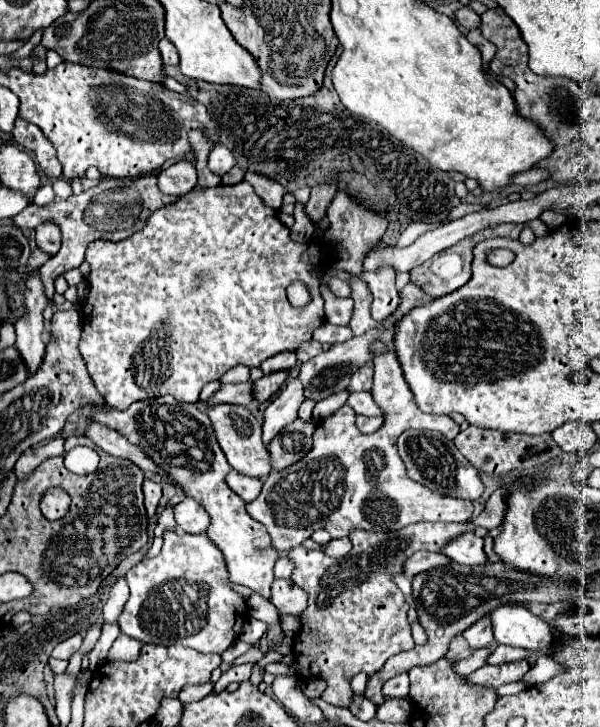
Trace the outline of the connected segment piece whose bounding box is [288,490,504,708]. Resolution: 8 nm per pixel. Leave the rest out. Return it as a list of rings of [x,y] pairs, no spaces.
[[[494,490],[492,496],[486,500],[482,514],[476,518],[470,518],[468,522],[452,522],[452,524],[418,522],[418,524],[404,526],[402,530],[396,530],[396,532],[368,532],[368,530],[354,528],[348,534],[352,542],[352,550],[342,558],[328,558],[318,550],[304,550],[300,546],[292,548],[288,556],[296,564],[296,570],[292,574],[294,582],[298,582],[298,586],[308,594],[308,608],[296,616],[296,620],[300,622],[300,632],[294,640],[296,674],[300,678],[322,678],[326,682],[322,700],[340,708],[348,708],[354,698],[350,682],[358,672],[376,674],[384,668],[390,656],[410,650],[414,646],[410,624],[408,624],[408,602],[392,580],[396,574],[404,572],[406,558],[410,558],[418,550],[440,552],[448,542],[452,542],[454,538],[466,532],[474,532],[476,528],[486,528],[486,530],[498,528],[502,524],[502,510],[504,510],[504,490]]]

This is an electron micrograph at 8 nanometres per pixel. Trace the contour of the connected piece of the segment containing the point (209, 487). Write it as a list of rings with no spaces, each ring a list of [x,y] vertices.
[[[160,396],[134,402],[128,410],[90,406],[90,414],[90,420],[120,432],[130,444],[140,446],[140,450],[152,458],[154,464],[160,466],[166,476],[180,490],[184,490],[186,496],[194,498],[208,512],[210,526],[206,534],[222,550],[230,580],[234,584],[248,586],[262,596],[268,596],[270,584],[274,580],[272,566],[278,558],[278,550],[272,546],[266,528],[250,518],[242,498],[238,498],[238,494],[232,492],[226,484],[226,476],[232,468],[214,438],[212,424],[204,410],[190,402],[178,402],[172,396]]]

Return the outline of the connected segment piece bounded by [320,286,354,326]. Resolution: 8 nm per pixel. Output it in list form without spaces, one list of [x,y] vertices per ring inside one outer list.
[[[320,286],[322,298],[324,298],[324,312],[326,312],[326,320],[330,324],[338,324],[338,326],[346,326],[350,322],[350,314],[352,314],[352,304],[348,298],[336,298],[332,296],[332,292],[326,286]]]

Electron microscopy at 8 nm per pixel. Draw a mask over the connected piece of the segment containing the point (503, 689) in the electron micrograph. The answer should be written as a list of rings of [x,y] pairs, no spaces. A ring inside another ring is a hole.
[[[513,682],[498,687],[496,689],[496,693],[498,694],[499,697],[502,697],[507,695],[514,695],[517,692],[521,692],[527,688],[528,686],[524,682],[520,683]]]

